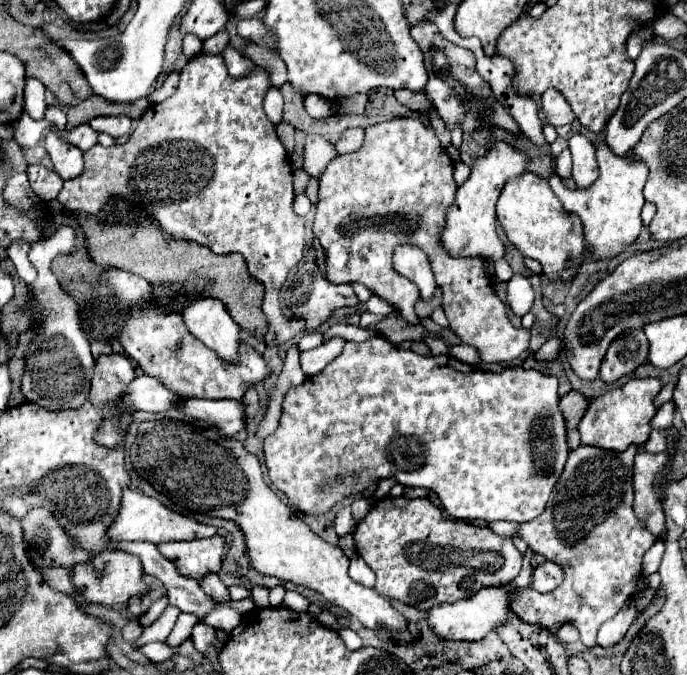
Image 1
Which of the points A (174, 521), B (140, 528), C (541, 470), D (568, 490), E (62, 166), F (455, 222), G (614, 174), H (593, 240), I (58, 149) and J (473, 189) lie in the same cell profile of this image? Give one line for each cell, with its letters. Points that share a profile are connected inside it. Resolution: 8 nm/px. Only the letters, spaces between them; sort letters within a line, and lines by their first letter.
A B
C
D
E I
F J
G H

